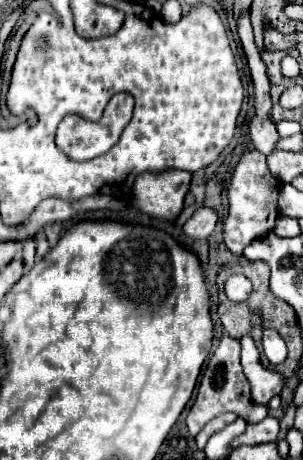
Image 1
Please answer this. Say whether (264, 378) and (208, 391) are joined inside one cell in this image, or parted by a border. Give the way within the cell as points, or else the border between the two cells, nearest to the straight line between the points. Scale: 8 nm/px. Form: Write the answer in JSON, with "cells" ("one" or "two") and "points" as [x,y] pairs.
{"cells":"two","points":[[240,340],[241,364],[244,375],[250,382],[251,396],[255,402],[267,405]]}

